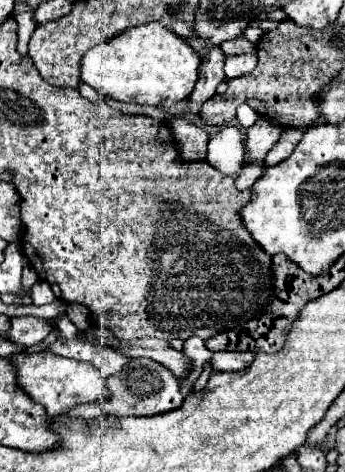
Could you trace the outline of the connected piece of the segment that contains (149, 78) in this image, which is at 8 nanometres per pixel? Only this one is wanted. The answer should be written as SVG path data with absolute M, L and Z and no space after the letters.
M154 21L128 27L124 33L90 49L82 57L80 81L94 87L105 102L111 98L124 103L170 107L192 93L200 61L200 55L182 37Z

